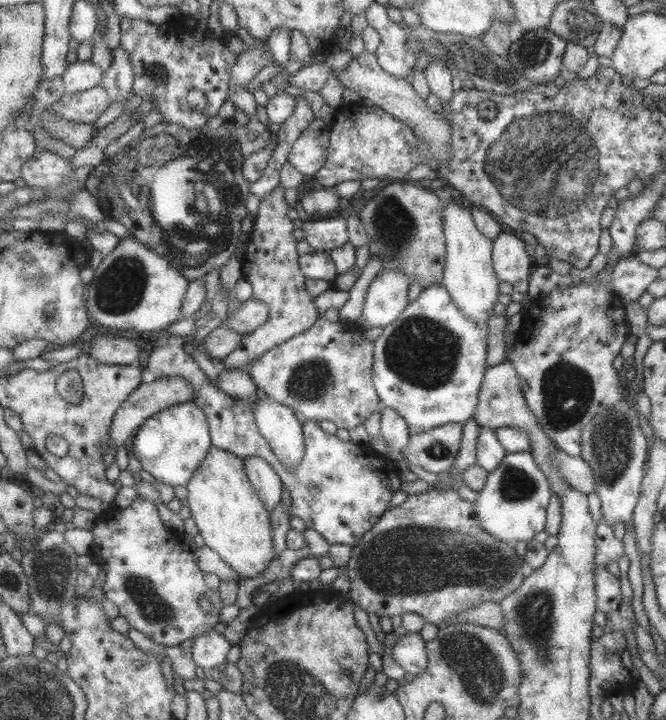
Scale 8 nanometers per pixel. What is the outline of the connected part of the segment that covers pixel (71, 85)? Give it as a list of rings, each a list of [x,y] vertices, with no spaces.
[[[78,59],[68,65],[68,69],[61,77],[65,87],[64,94],[75,94],[91,90],[101,84],[103,77],[104,71],[97,64],[93,64],[91,59],[88,61]]]

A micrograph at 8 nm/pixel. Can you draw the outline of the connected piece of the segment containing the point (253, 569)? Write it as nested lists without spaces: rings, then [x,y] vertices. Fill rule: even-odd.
[[[213,446],[205,462],[193,475],[192,481],[187,486],[189,491],[186,502],[191,510],[191,518],[199,528],[199,533],[203,536],[205,544],[216,550],[223,560],[233,567],[239,577],[252,579],[259,577],[259,574],[263,574],[272,564],[276,557],[276,546],[272,515],[266,502],[260,497],[256,487],[252,485],[244,459]]]

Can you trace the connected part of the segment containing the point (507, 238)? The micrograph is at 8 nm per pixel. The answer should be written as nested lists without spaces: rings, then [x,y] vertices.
[[[499,232],[492,240],[492,267],[495,276],[509,282],[516,292],[528,291],[529,268],[532,260],[525,251],[525,243],[517,233]]]

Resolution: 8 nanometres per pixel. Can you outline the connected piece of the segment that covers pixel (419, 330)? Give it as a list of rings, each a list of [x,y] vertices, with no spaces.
[[[442,285],[422,288],[419,296],[409,304],[408,310],[396,322],[384,328],[375,341],[374,385],[384,406],[394,408],[405,418],[411,435],[448,423],[465,424],[467,418],[473,418],[479,389],[488,368],[484,356],[487,330],[486,324],[477,324],[465,318]]]

